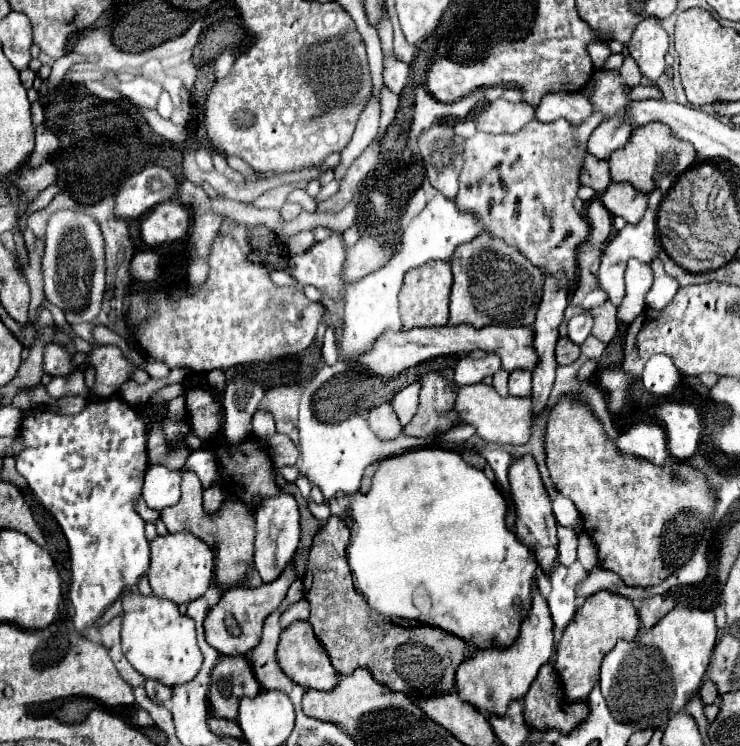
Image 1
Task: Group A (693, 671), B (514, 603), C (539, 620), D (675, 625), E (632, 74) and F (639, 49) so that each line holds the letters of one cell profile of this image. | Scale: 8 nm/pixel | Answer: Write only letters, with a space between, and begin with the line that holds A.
A D
B
C
E
F

